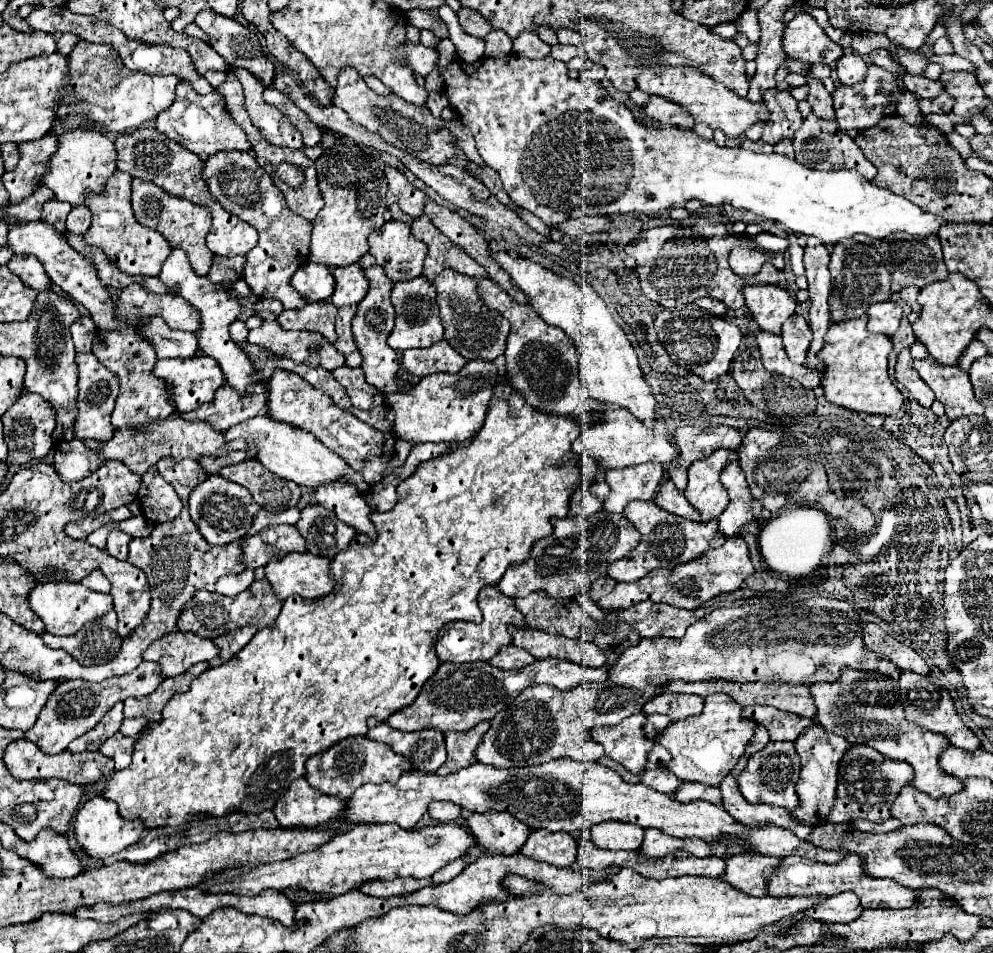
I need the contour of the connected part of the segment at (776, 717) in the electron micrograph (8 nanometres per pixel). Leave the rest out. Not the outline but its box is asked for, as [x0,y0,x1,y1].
[742,706,812,742]

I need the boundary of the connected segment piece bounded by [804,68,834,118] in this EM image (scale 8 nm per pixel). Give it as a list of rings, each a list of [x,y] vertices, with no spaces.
[[[810,68],[804,72],[804,76],[806,76],[806,84],[810,86],[810,94],[806,100],[812,106],[812,114],[816,114],[818,118],[834,118],[832,96],[826,92],[822,80],[816,78]]]

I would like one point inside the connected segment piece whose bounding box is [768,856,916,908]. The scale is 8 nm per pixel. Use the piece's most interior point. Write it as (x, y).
(796, 876)

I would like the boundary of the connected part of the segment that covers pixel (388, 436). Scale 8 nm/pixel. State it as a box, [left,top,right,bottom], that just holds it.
[268,370,394,484]

